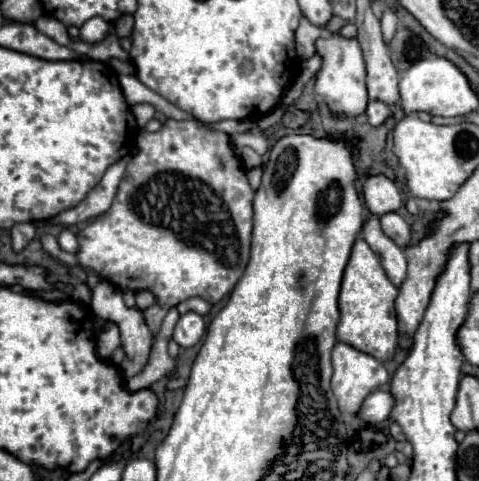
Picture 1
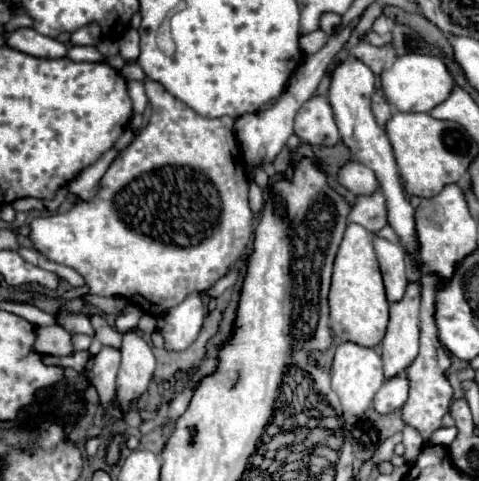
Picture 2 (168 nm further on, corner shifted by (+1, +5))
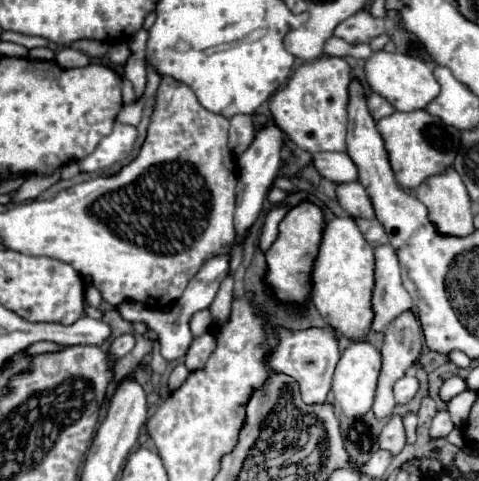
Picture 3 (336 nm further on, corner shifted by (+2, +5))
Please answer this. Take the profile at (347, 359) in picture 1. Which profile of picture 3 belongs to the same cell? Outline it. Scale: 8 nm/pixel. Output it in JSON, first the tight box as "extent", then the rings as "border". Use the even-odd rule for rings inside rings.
{"extent":[331,341,381,417],"border":[[[357,341],[349,349],[343,351],[343,355],[337,363],[337,369],[335,369],[333,389],[331,389],[335,405],[341,409],[343,415],[361,417],[371,409],[379,371],[381,371],[381,353],[373,345],[369,345],[365,341]]]}

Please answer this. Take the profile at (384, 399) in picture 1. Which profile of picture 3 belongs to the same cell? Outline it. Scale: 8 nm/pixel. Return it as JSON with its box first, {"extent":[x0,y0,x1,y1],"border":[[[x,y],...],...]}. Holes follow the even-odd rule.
{"extent":[395,375,419,405],"border":[[[409,375],[401,377],[401,379],[395,383],[395,401],[397,401],[399,405],[409,403],[409,401],[415,397],[417,389],[419,389],[417,377],[409,377]]]}

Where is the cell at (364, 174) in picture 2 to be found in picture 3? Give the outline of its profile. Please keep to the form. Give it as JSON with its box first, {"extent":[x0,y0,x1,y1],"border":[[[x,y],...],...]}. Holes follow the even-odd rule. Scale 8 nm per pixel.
{"extent":[311,153,357,183],"border":[[[313,153],[311,161],[319,175],[333,183],[357,181],[357,167],[347,153]]]}

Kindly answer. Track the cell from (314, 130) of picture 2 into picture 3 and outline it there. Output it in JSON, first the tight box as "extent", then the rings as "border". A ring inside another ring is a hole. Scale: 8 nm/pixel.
{"extent":[269,55,351,151],"border":[[[327,55],[313,63],[299,65],[287,85],[269,99],[273,121],[303,151],[345,151],[351,79],[351,67],[343,57]]]}

